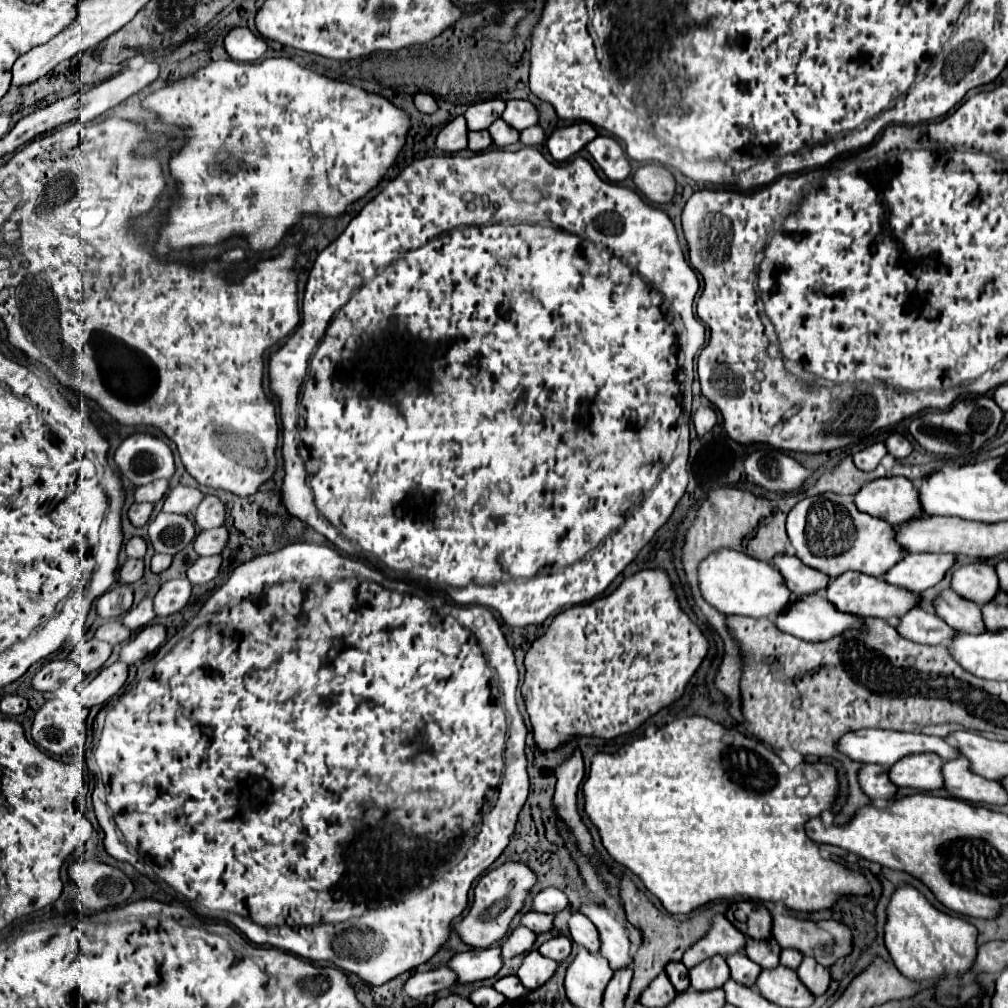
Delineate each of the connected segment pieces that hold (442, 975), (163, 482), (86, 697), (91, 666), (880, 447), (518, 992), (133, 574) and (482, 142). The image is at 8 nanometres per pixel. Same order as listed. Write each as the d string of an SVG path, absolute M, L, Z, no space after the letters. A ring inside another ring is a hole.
M440 967L434 971L424 971L424 973L414 973L406 985L404 991L412 999L420 999L432 993L438 993L442 989L448 989L456 983L456 975L448 967Z
M160 479L160 481L152 481L148 485L142 485L134 491L134 501L136 503L156 503L164 497L164 493L168 491L168 479Z
M116 661L104 669L82 689L82 705L84 707L94 707L106 703L120 687L124 685L128 677L128 665Z
M88 639L88 641L80 641L72 653L70 653L70 659L84 671L84 673L92 673L92 671L98 671L106 659L110 657L112 653L112 645L104 643L104 641L98 641L98 639Z
M874 443L874 445L870 445L870 447L866 447L866 449L858 451L858 453L854 453L852 457L854 457L854 465L856 465L858 469L862 469L862 471L872 471L872 469L878 467L878 463L880 463L880 459L882 459L884 455L886 455L884 443Z
M508 975L508 977L502 977L494 983L494 989L498 993L502 993L506 999L518 999L524 995L524 991L528 993L528 989L524 989L524 985L520 983L520 979L516 975Z
M126 559L126 563L120 567L118 571L118 577L122 583L130 585L130 583L136 583L144 573L144 561L142 559Z
M470 131L468 133L468 149L478 153L478 151L484 151L492 145L492 139L490 139L490 133L488 131Z

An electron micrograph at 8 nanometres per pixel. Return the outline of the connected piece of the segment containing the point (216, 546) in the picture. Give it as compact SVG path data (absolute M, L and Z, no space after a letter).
M224 527L200 531L200 535L194 539L194 551L198 555L218 555L228 541L228 531Z

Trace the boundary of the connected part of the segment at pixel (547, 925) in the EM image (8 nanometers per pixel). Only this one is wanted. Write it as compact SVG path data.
M528 911L522 915L520 919L520 925L532 929L534 933L544 933L548 929L552 929L552 915L544 915L544 913L534 913L534 911Z

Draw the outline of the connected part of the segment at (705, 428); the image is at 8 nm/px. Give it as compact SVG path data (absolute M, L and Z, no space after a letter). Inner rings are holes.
M700 405L692 417L694 421L694 429L696 433L702 437L704 433L708 433L714 425L716 425L716 411L710 405Z

